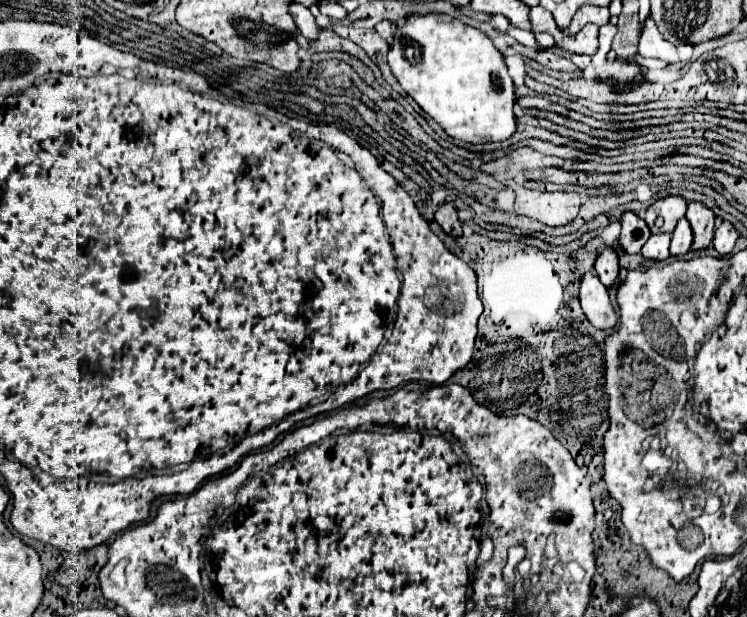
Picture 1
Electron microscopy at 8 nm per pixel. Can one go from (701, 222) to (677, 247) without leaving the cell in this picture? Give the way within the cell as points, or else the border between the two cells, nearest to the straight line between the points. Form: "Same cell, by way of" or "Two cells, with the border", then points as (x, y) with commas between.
Two cells, with the border (685, 217), (687, 218), (687, 221), (689, 221), (689, 223), (691, 224), (693, 230), (694, 239), (692, 249)

